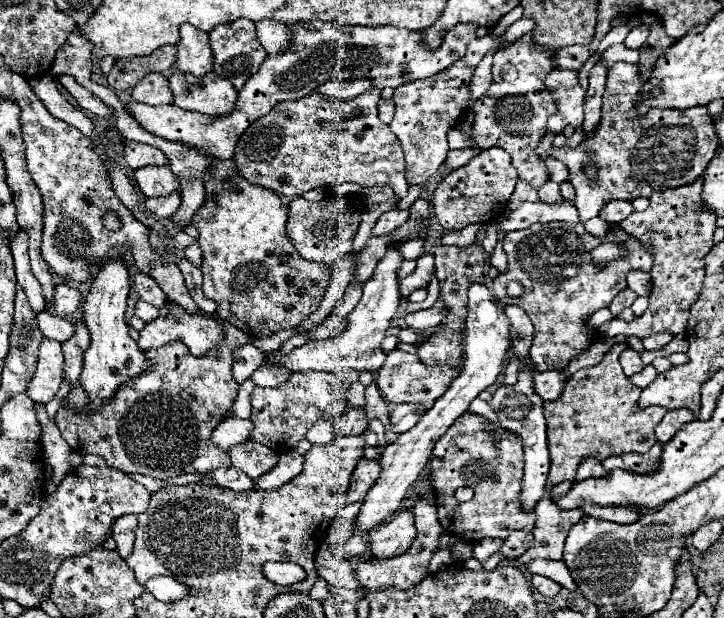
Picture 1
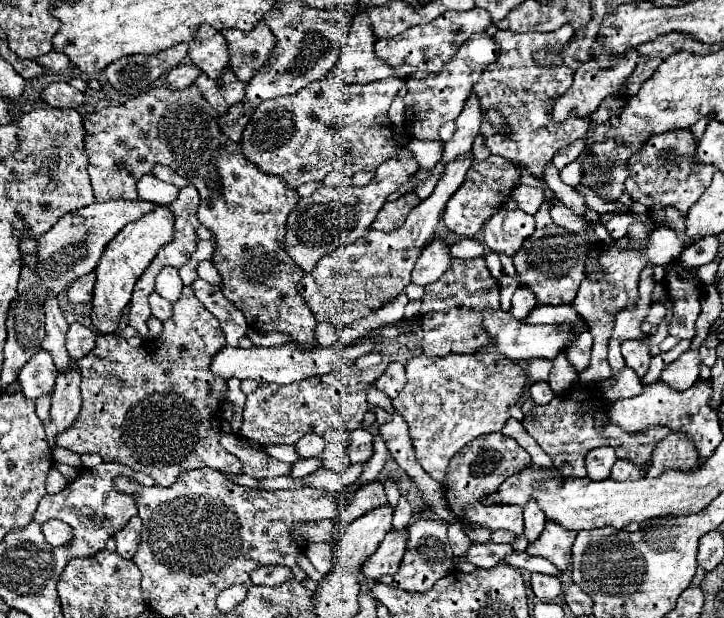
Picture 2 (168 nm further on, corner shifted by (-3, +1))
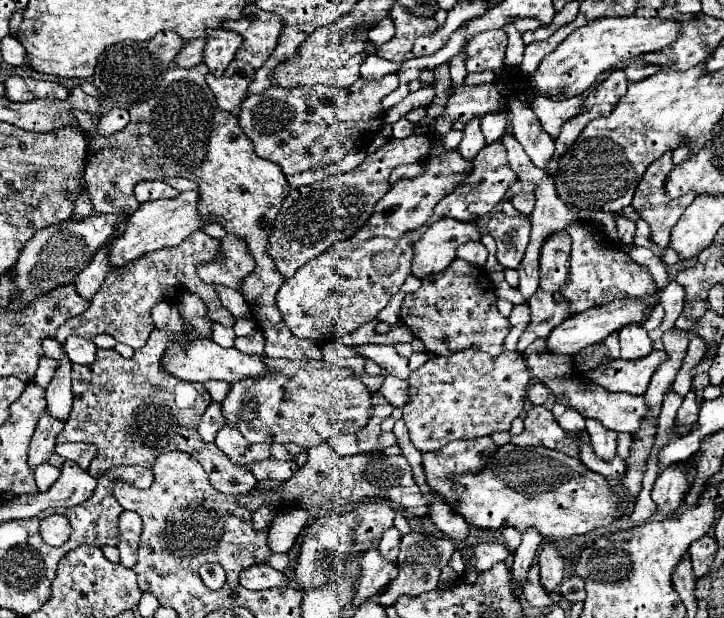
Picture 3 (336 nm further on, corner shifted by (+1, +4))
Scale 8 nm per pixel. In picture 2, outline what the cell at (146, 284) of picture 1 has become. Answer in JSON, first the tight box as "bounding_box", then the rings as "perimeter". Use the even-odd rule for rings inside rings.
{"bounding_box":[149,293,173,321],"perimeter":[[[153,293],[149,297],[149,305],[151,305],[153,317],[159,319],[159,321],[167,321],[173,315],[173,305],[167,299],[163,299],[161,295],[157,295],[157,293]]]}

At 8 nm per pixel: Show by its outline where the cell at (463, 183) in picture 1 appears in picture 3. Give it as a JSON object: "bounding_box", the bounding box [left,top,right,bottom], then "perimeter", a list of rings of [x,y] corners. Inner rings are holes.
{"bounding_box":[435,142,517,222],"perimeter":[[[493,142],[489,146],[485,146],[477,158],[473,160],[473,172],[469,172],[465,184],[459,184],[449,196],[445,196],[437,206],[435,206],[435,214],[439,218],[455,218],[461,222],[477,222],[483,216],[487,216],[493,206],[497,202],[503,200],[505,190],[517,180],[517,176],[513,174],[513,170],[507,164],[507,152],[505,146],[501,142]]]}

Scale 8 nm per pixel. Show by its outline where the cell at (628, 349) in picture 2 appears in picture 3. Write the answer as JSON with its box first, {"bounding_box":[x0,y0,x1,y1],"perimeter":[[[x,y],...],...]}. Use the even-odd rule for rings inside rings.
{"bounding_box":[619,326,653,360],"perimeter":[[[641,326],[623,328],[619,332],[619,344],[621,344],[621,358],[623,360],[641,360],[641,358],[649,356],[649,352],[653,350],[651,340]]]}

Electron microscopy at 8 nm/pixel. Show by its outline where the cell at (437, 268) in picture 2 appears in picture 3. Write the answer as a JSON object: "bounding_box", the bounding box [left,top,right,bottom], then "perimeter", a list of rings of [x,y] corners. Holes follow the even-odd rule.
{"bounding_box":[411,218,481,278],"perimeter":[[[441,218],[433,222],[415,242],[415,256],[411,266],[413,274],[417,278],[425,278],[433,272],[441,272],[455,260],[457,246],[479,238],[481,230],[477,224],[463,224],[453,218]]]}

